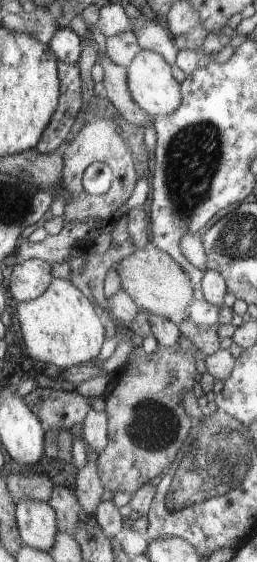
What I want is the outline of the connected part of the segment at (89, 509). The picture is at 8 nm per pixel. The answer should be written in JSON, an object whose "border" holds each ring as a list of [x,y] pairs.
{"border":[[[87,459],[87,463],[77,472],[75,496],[81,505],[82,516],[94,515],[102,503],[103,485],[100,482],[97,461]]]}

